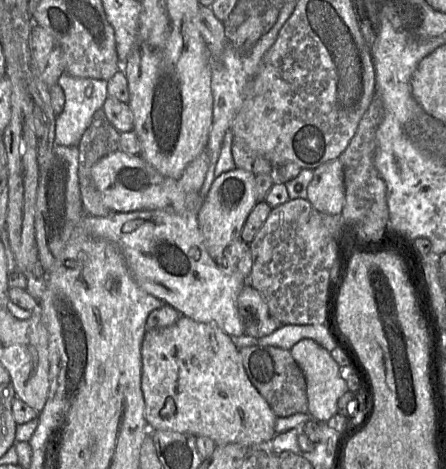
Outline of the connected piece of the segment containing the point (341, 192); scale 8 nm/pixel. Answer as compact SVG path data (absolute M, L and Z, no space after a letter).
M339 158L316 169L307 188L307 200L320 213L341 215L345 202L344 170Z

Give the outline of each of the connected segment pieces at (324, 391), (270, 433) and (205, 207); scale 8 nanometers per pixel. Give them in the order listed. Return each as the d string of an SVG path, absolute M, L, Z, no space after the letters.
M302 339L290 353L301 369L305 381L308 399L308 412L313 418L327 422L337 413L338 399L348 390L346 381L341 376L341 369L330 352L312 339Z
M181 315L177 322L169 327L147 330L141 346L141 388L145 401L145 418L148 424L148 430L170 430L180 433L192 434L197 436L206 436L211 438L216 446L226 444L239 444L252 449L257 446L268 446L270 441L276 435L275 422L278 418L272 411L267 401L261 396L248 378L243 366L242 357L239 349L235 346L233 338L214 324L197 322L187 316Z
M234 168L217 176L198 213L198 223L209 255L219 264L224 249L234 240L241 238L245 221L257 203L255 191L256 175Z

